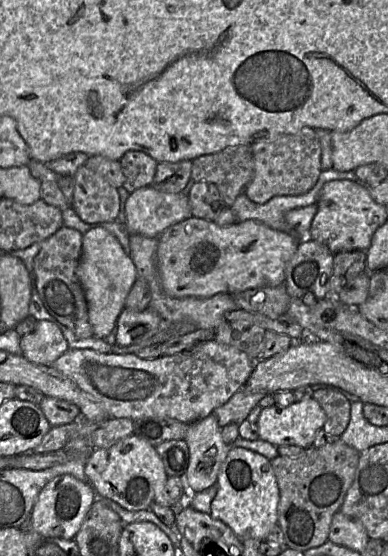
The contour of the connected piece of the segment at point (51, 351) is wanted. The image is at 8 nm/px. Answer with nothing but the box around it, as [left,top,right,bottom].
[21,321,69,366]

